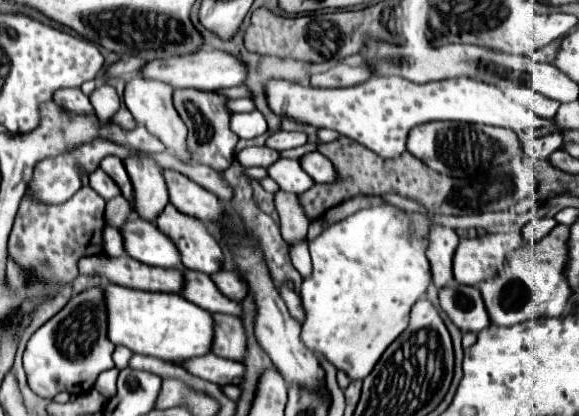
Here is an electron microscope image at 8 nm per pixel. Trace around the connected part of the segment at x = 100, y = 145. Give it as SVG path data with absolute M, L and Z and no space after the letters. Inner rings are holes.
M99 138L99 140L93 140L93 142L89 142L89 144L79 146L79 148L73 150L73 152L65 152L65 154L59 154L59 156L55 156L55 158L45 158L45 160L41 160L41 164L35 166L33 180L31 180L29 186L31 186L31 190L35 192L35 196L37 196L39 200L49 202L49 204L61 204L61 202L69 200L69 198L81 188L81 170L93 172L93 170L99 166L99 162L101 162L105 156L109 156L109 154L115 154L115 156L119 156L121 160L125 160L125 158L129 158L129 154L143 154L143 152L131 152L131 148L123 148L123 146L117 146L117 144L109 142L109 140Z

